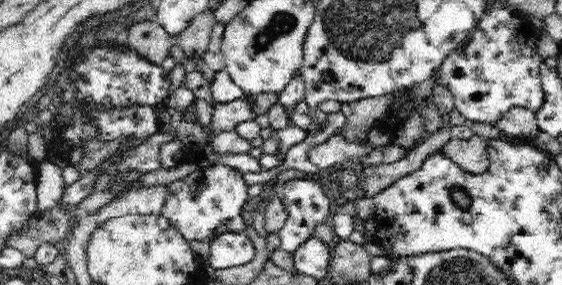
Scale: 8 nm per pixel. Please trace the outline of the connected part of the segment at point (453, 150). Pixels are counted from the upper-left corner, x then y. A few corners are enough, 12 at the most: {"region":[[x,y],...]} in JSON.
{"region":[[451,138],[440,151],[468,173],[488,169],[487,140]]}

